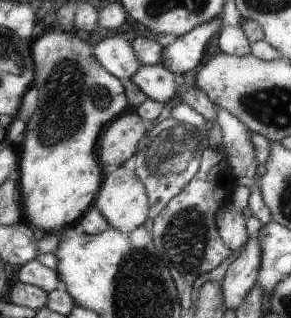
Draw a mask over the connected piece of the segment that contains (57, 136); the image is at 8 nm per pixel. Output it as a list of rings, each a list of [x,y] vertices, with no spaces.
[[[53,27],[33,42],[37,75],[37,83],[33,82],[33,85],[39,91],[39,101],[33,117],[27,123],[24,142],[18,148],[18,173],[23,220],[31,228],[43,229],[47,234],[73,226],[93,205],[105,177],[99,155],[100,135],[115,118],[126,111],[128,105],[123,81],[103,67],[94,56],[94,47],[83,38],[83,34]]]

